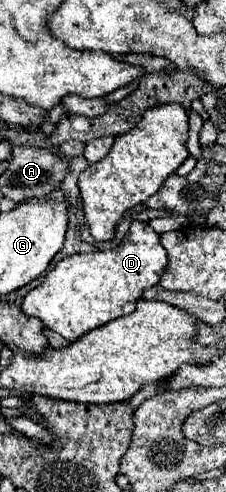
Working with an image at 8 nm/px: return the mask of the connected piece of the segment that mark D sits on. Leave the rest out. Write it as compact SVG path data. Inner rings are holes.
M132 221L126 239L112 251L78 253L62 259L54 271L46 275L42 285L32 289L24 301L22 311L26 317L38 317L44 327L56 331L68 341L76 341L84 333L136 309L136 301L144 289L158 285L168 255L160 245L160 235L142 221Z

